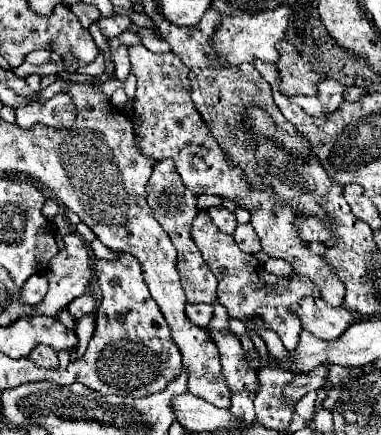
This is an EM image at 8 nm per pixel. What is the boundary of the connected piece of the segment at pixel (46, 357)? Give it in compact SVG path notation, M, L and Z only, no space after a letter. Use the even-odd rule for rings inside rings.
M38 346L32 350L32 354L28 356L34 364L44 366L44 368L58 368L58 358L56 352L50 346Z

